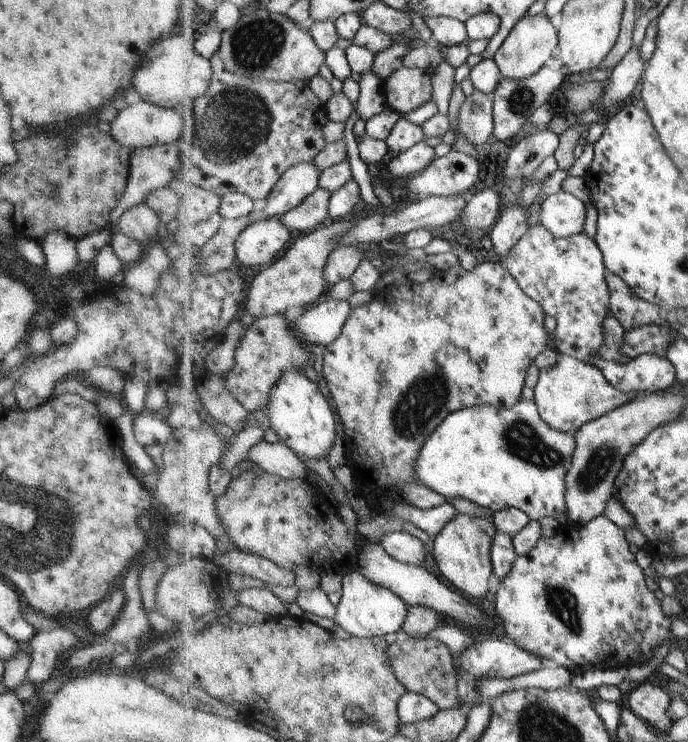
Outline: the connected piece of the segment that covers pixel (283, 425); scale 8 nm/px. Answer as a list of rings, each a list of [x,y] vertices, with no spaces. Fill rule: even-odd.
[[[293,368],[281,376],[277,387],[273,388],[268,408],[271,427],[280,438],[286,441],[300,456],[320,460],[328,456],[336,444],[338,424],[334,418],[332,402],[324,396],[322,388],[304,371]],[[331,405],[331,406],[330,406]]]

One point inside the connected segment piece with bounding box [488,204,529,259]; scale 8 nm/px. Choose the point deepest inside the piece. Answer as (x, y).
(510, 227)

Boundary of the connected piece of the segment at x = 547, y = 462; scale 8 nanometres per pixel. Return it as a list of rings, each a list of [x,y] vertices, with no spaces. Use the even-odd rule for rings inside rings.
[[[521,400],[510,408],[478,405],[460,409],[448,415],[430,435],[418,461],[419,477],[422,484],[444,495],[446,500],[456,496],[467,498],[494,513],[505,508],[519,508],[532,521],[550,517],[562,527],[569,524],[565,496],[568,494],[568,472],[573,466],[573,452],[577,446],[573,434],[553,429],[546,424],[535,401]]]

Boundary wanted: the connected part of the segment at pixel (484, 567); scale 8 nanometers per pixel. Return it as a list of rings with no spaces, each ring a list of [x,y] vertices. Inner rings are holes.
[[[458,513],[433,538],[433,557],[443,578],[474,602],[479,602],[488,592],[488,578],[493,567],[490,564],[490,544],[493,544],[496,534],[492,517]]]

